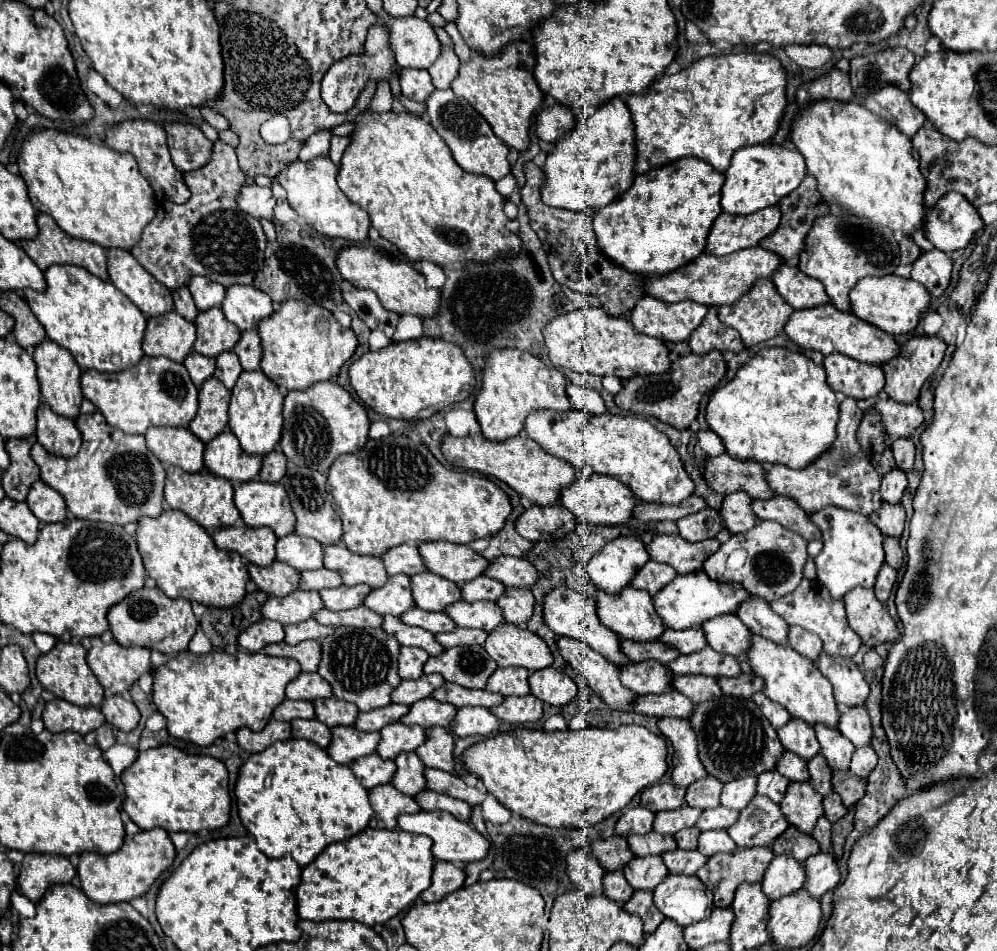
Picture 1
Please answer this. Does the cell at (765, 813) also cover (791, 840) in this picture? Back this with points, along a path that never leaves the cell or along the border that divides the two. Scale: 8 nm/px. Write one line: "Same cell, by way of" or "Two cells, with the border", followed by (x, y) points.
Two cells, with the border (771, 848), (774, 847), (774, 845), (777, 843), (779, 836), (782, 836), (783, 832), (786, 832), (787, 828), (790, 827)

